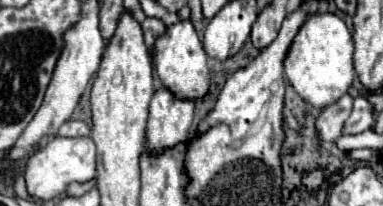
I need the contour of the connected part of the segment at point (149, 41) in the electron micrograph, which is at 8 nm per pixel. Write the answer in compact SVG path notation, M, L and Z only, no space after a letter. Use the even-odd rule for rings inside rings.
M146 18L144 22L142 22L142 32L144 32L144 40L146 40L146 46L152 50L152 44L154 44L154 40L162 34L166 30L166 26L160 22L160 20L156 20L156 18Z

